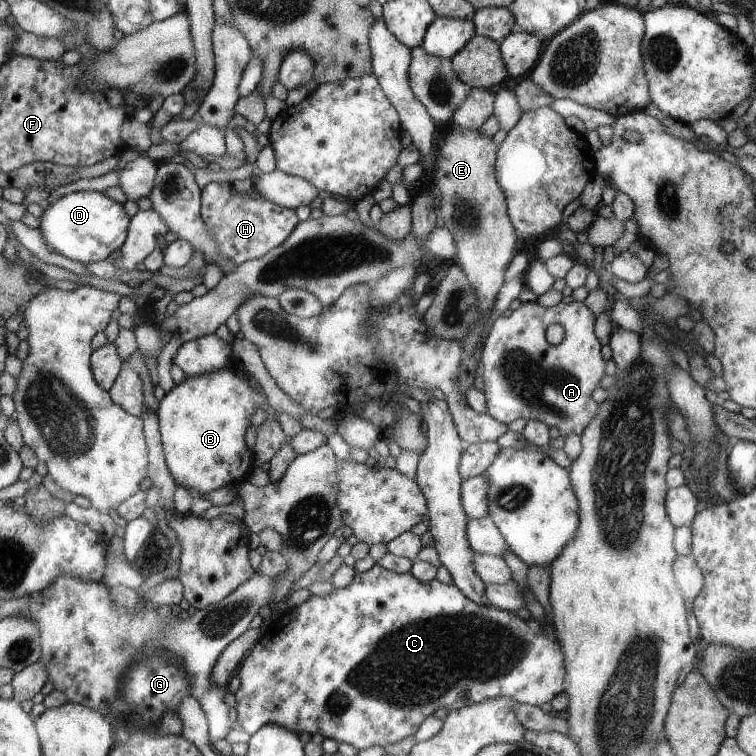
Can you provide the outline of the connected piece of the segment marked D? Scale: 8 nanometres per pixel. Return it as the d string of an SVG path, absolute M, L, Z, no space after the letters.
M93 191L74 192L62 196L60 200L44 206L43 214L39 219L39 230L48 247L51 247L57 254L72 260L76 265L81 263L84 266L106 261L113 252L120 250L126 244L127 230L130 228L131 221L122 208L122 204L110 200L106 194Z

